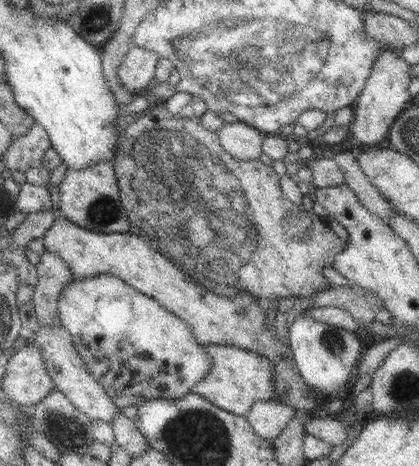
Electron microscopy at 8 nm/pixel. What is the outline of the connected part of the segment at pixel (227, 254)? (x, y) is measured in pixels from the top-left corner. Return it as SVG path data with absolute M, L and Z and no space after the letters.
M159 102L155 107L147 109L140 119L121 130L121 139L117 146L117 155L113 161L117 183L120 189L120 196L124 208L128 211L130 228L134 236L142 236L143 240L154 244L162 256L166 256L172 264L181 268L188 276L193 276L204 288L210 292L218 293L218 296L235 297L241 292L250 292L256 300L267 303L274 299L286 298L298 294L300 298L309 298L318 293L328 282L322 268L331 266L339 252L346 248L347 242L338 238L334 231L330 229L329 223L324 218L316 214L306 215L301 206L292 203L282 194L279 177L272 165L264 164L260 159L240 160L227 153L219 141L218 131L208 130L200 118L177 117L166 108L163 102Z

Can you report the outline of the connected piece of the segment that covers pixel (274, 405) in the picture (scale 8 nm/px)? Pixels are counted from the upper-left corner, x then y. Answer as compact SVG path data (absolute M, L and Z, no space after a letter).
M276 400L258 401L246 413L246 418L256 434L264 440L274 440L280 436L288 421L296 414L296 409Z

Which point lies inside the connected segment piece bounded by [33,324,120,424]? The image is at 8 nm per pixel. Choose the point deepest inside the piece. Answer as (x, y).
(70, 375)

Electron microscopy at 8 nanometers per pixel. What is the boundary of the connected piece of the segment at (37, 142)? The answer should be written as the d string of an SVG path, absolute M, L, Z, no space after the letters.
M34 123L24 136L18 137L1 156L4 166L10 171L26 172L43 164L46 150L51 147L49 134L38 123Z

